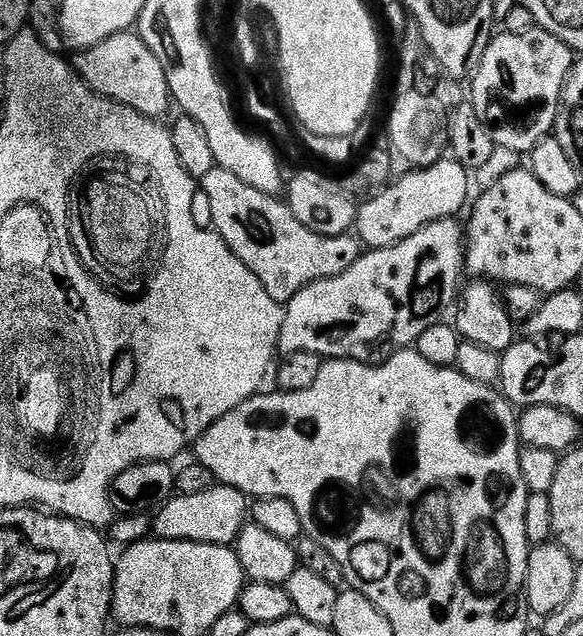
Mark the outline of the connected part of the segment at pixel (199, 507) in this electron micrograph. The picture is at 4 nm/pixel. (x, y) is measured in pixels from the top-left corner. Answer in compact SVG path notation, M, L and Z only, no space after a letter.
M215 483L200 495L178 493L152 517L152 533L159 541L191 541L205 545L233 546L248 523L248 498L232 487Z

